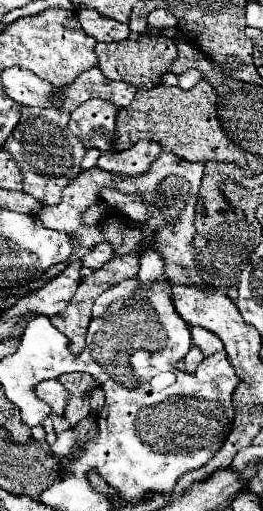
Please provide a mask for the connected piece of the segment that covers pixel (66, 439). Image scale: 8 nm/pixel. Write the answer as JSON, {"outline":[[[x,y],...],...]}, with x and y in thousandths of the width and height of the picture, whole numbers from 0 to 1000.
{"outline":[[[247,841],[247,845],[221,847],[209,869],[194,873],[194,885],[209,885],[224,896],[247,892],[255,885],[270,885],[278,873],[285,873],[285,865],[293,865],[293,857],[278,857],[278,853],[285,853],[278,841]]]}

